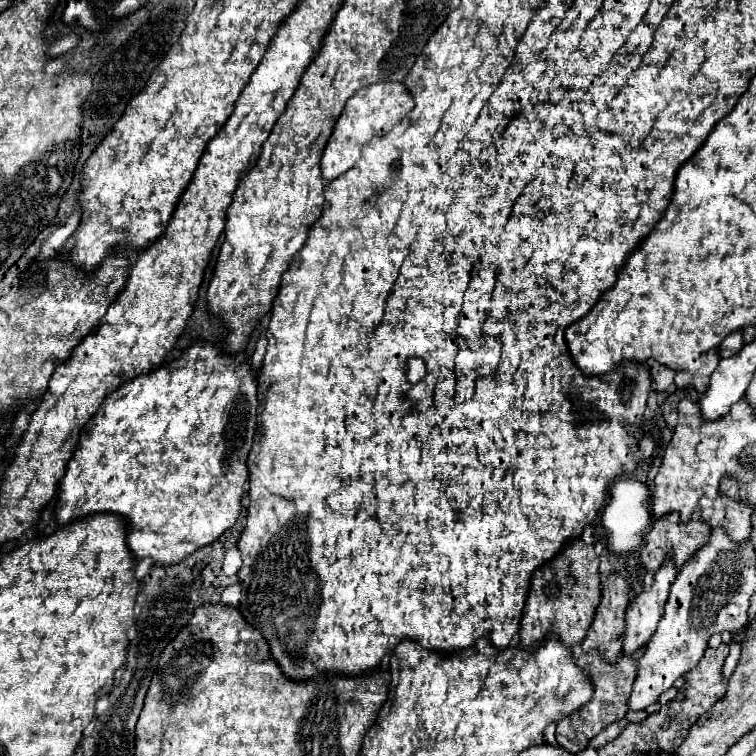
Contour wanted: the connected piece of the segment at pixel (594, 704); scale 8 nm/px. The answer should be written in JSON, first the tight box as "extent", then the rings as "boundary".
{"extent":[556,648,642,754],"boundary":[[[642,648],[636,650],[632,656],[622,654],[620,660],[616,660],[616,664],[604,664],[604,660],[600,660],[600,652],[582,652],[576,658],[576,664],[586,668],[592,674],[594,696],[588,704],[584,704],[584,708],[578,708],[576,712],[572,712],[572,716],[566,716],[564,720],[560,720],[560,724],[556,728],[556,738],[558,738],[558,744],[562,748],[576,754],[576,752],[584,750],[588,746],[588,742],[600,730],[604,730],[614,720],[624,718],[624,714],[628,710],[628,696],[632,694],[632,684],[634,684],[634,678],[636,678],[636,670],[638,670],[636,664],[638,664],[640,654],[642,654]]]}

